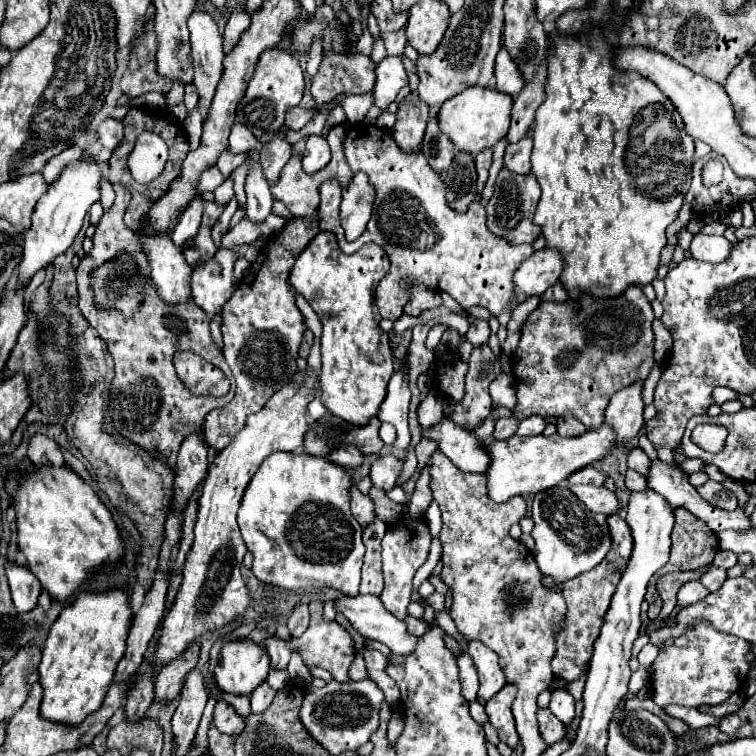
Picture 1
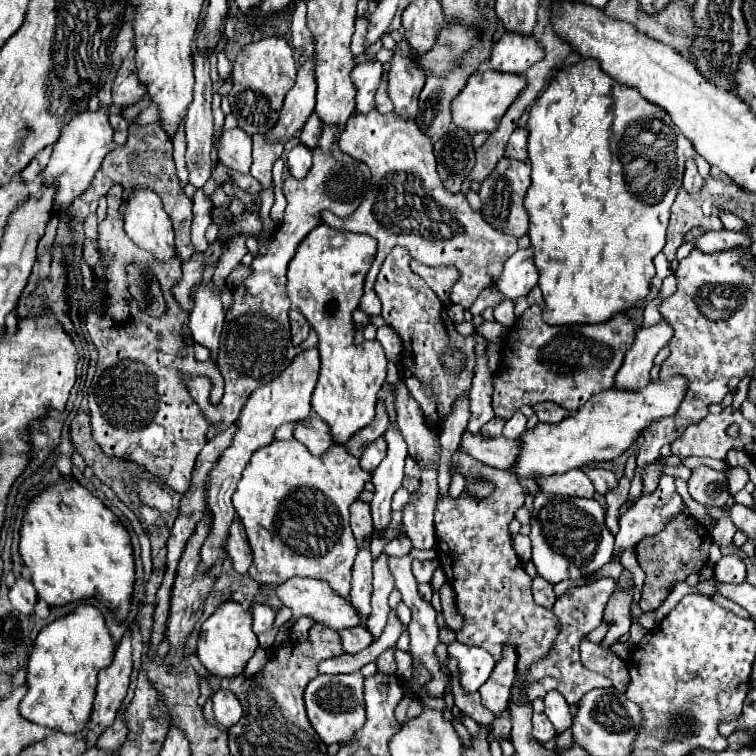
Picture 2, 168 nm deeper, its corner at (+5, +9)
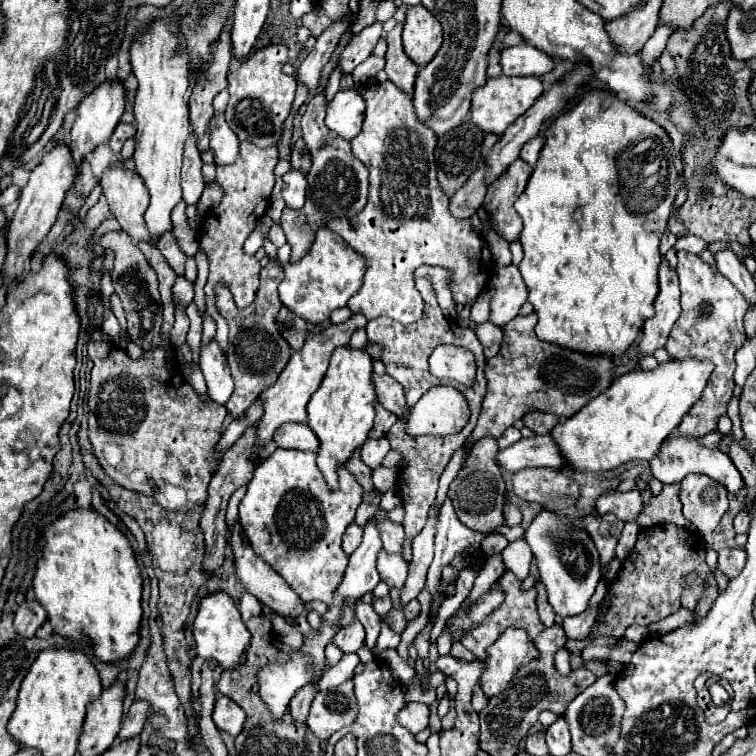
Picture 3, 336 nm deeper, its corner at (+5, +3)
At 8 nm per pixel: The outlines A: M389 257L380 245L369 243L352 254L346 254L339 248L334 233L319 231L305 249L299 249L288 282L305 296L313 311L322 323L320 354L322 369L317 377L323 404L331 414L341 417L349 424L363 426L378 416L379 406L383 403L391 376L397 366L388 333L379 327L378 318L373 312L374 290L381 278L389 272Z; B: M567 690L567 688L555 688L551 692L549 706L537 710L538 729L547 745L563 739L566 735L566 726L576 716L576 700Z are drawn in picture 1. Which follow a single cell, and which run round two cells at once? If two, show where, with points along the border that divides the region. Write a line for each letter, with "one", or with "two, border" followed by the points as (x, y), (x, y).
A: one
B: two, border (548, 707), (556, 717), (565, 726)

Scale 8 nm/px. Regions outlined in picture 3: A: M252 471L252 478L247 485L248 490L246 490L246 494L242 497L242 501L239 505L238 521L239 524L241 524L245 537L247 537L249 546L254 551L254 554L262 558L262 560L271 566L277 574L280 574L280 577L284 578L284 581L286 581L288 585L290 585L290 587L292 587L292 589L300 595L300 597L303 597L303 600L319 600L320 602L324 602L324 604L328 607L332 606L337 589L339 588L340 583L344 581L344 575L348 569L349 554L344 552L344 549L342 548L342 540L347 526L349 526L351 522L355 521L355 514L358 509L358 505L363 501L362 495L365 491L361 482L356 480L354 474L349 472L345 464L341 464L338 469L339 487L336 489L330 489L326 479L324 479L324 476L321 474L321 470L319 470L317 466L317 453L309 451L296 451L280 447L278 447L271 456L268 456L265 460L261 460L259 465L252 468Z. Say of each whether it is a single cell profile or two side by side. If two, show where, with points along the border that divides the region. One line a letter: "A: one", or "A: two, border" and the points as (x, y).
A: one

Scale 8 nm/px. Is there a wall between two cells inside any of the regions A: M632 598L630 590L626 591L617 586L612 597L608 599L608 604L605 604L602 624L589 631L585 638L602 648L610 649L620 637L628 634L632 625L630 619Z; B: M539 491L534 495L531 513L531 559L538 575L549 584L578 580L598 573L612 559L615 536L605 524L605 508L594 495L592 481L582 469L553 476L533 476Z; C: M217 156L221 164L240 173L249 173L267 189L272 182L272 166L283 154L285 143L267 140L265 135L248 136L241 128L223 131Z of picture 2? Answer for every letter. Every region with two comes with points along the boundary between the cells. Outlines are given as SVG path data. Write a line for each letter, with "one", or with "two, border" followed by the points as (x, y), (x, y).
A: two, border (603, 621), (608, 624), (608, 629), (603, 639), (598, 643)
B: two, border (539, 491), (543, 490), (549, 494), (593, 497)
C: two, border (251, 137), (252, 160), (249, 172)

